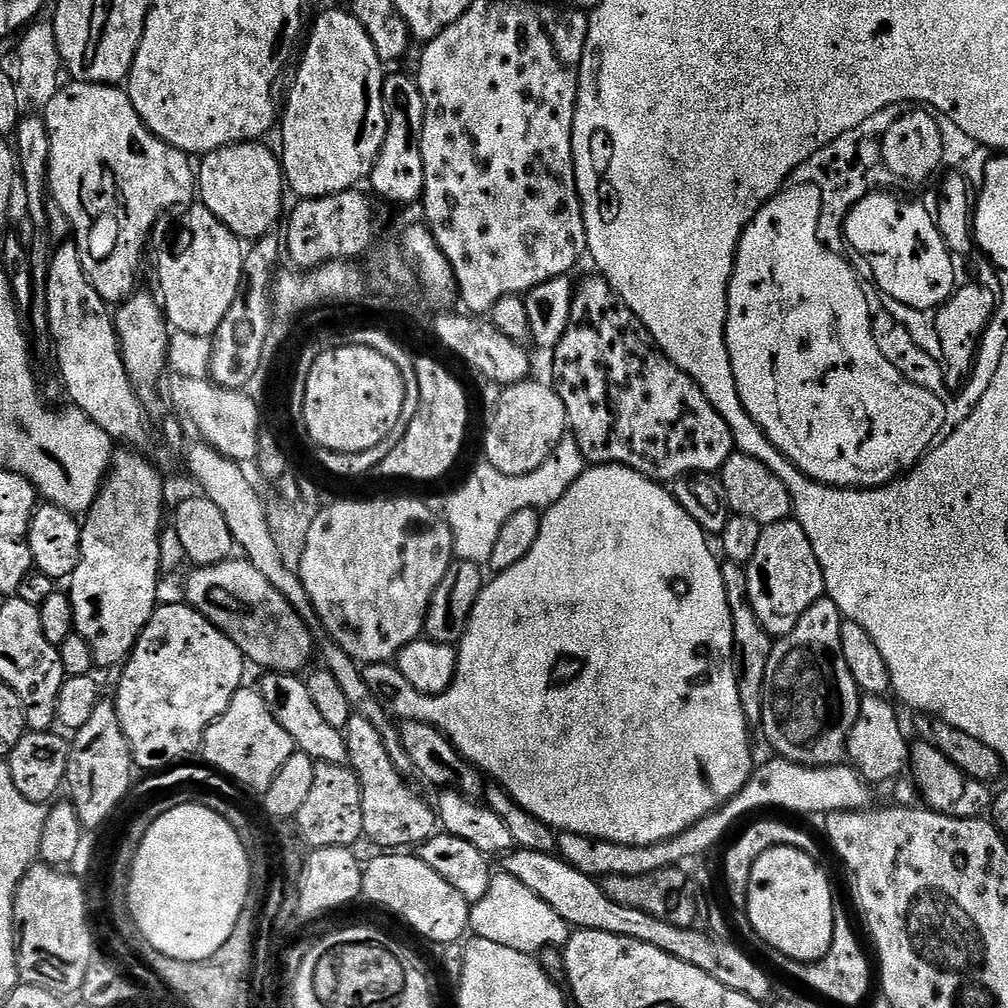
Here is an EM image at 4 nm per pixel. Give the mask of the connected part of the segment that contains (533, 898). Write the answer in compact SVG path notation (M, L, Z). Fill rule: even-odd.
M507 874L493 875L485 897L471 905L468 926L473 937L498 942L498 946L510 946L510 950L529 954L543 953L548 950L543 948L551 944L563 946L570 935L570 925L558 918L558 914L554 914L554 910L546 906L546 902L542 902L534 890L526 890L518 878Z

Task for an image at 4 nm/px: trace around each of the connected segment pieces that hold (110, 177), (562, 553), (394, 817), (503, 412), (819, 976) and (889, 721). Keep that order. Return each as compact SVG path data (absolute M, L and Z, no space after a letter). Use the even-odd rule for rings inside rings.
M68 82L61 86L54 98L42 109L42 117L49 132L50 154L48 187L51 199L56 199L60 212L76 231L74 242L87 256L87 270L94 290L109 305L119 306L137 291L140 259L148 244L148 235L156 219L171 208L183 209L198 196L198 172L191 164L189 153L180 152L165 140L158 139L142 122L134 110L127 91L111 84ZM103 232L110 240L104 252L95 249L96 234Z
M622 464L589 467L578 478L578 482L574 482L574 486L570 486L570 490L566 490L566 494L562 494L562 498L558 498L558 502L554 502L541 515L538 542L534 542L534 547L530 550L530 554L526 554L526 558L522 558L522 562L516 563L515 566L510 566L510 570L495 573L485 583L484 588L480 591L478 602L472 611L472 616L468 619L468 629L464 631L464 639L458 645L456 677L445 692L437 696L423 696L418 690L414 690L414 686L410 686L406 682L406 678L402 678L402 674L396 668L395 663L392 662L367 665L363 669L366 686L370 686L370 690L374 690L374 698L378 698L378 702L382 702L384 709L392 713L397 721L417 720L418 722L426 722L430 726L434 726L439 732L444 733L448 737L448 741L471 764L476 765L481 773L487 774L489 777L492 775L496 779L493 781L503 788L512 799L517 800L529 814L537 816L539 820L546 822L554 830L576 832L579 836L590 836L593 840L609 840L615 844L633 844L634 846L646 846L654 842L672 840L678 834L682 834L682 830L694 826L704 816L710 815L711 812L716 811L717 808L722 807L723 804L728 803L728 801L738 795L746 786L746 782L751 778L754 771L752 744L748 741L750 725L748 719L744 717L740 691L738 690L736 643L734 642L734 630L732 629L732 615L726 598L726 586L722 578L722 564L714 548L714 553L712 553L712 548L708 543L710 543L709 537L698 526L698 522L694 522L694 518L690 518L690 514L686 514L686 510L682 510L680 503L676 501L675 496L663 483L649 480L647 476L638 474L633 468L625 468Z
M353 714L350 722L342 730L346 738L346 750L348 751L348 764L356 772L358 782L362 786L362 826L364 836L372 839L380 850L412 850L422 843L426 843L430 837L438 832L438 817L435 807L427 804L410 785L407 784L405 773L390 762L390 754L386 754L386 746L382 742L382 734L374 730L374 726L366 718Z
M536 378L507 385L501 394L496 413L487 423L488 433L484 436L487 463L502 470L502 474L511 476L538 470L538 466L550 458L558 442L569 431L568 415L566 406L562 406L562 398L558 398L551 383L539 384Z
M840 902L835 903L833 908L835 910L834 934L830 950L820 960L810 963L792 960L788 955L782 954L780 950L775 950L761 935L753 931L747 933L748 942L766 955L776 967L796 976L818 993L844 1006L856 1006L865 998L870 988L870 968L845 908L840 905Z
M861 695L858 718L848 739L847 759L873 785L880 784L883 780L895 781L901 775L899 772L903 768L905 771L910 764L910 740L904 737L904 728L900 725L899 714L896 713L897 705L889 700L884 696Z

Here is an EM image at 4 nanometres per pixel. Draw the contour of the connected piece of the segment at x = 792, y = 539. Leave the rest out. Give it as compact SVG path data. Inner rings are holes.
M794 518L763 525L762 538L758 538L754 558L746 571L748 597L754 606L754 614L773 638L790 634L790 630L798 626L798 618L825 595L822 566L818 566L818 558L814 558L814 546L810 546L806 530L802 530Z

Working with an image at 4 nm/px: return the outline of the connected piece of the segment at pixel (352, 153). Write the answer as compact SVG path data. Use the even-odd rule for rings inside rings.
M332 8L324 12L312 24L312 33L308 36L308 45L304 48L304 57L300 60L300 69L296 72L296 81L288 92L288 101L282 104L282 119L278 124L280 132L280 144L284 147L284 153L279 153L278 159L284 169L284 178L289 189L297 192L297 197L305 200L317 200L320 196L333 196L339 192L351 192L357 186L369 179L376 165L377 158L386 138L388 129L388 109L384 106L384 77L386 75L385 65L381 64L378 54L374 50L374 42L370 42L370 34L362 30L362 22L352 16L351 11L340 8Z

